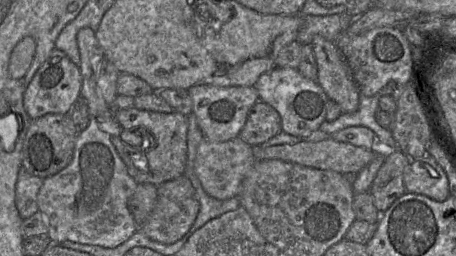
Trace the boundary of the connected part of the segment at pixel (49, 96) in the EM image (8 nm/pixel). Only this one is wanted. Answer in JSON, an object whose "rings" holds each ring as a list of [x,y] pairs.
{"rings":[[[54,48],[38,68],[24,92],[24,109],[32,120],[46,114],[69,114],[74,103],[81,96],[81,87],[80,67],[74,64],[63,51]]]}

